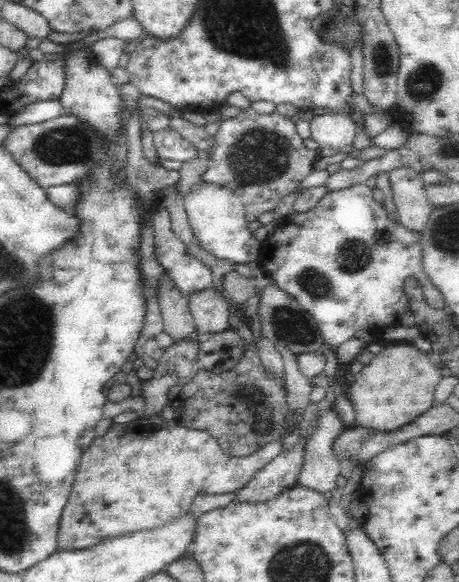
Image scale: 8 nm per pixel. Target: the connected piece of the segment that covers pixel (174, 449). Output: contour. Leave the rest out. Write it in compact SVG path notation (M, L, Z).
M286 402L282 435L245 456L220 451L216 440L198 428L173 424L142 435L130 431L128 424L112 425L106 435L96 437L81 455L62 508L57 545L61 550L92 547L100 539L132 529L150 529L172 516L188 513L192 497L198 493L216 495L234 491L282 451L286 435L294 435L298 429L298 419L300 411Z

